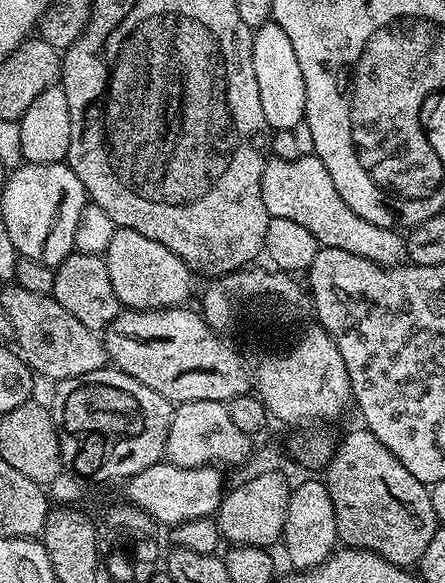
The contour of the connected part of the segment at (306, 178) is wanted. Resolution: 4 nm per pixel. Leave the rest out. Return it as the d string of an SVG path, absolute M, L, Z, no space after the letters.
M298 156L294 161L267 159L262 171L262 193L270 217L288 218L305 226L323 248L348 250L348 254L368 258L383 266L397 266L407 259L407 237L401 231L381 228L360 218L360 214L340 198L340 190L336 190L332 174L328 174L319 156Z

